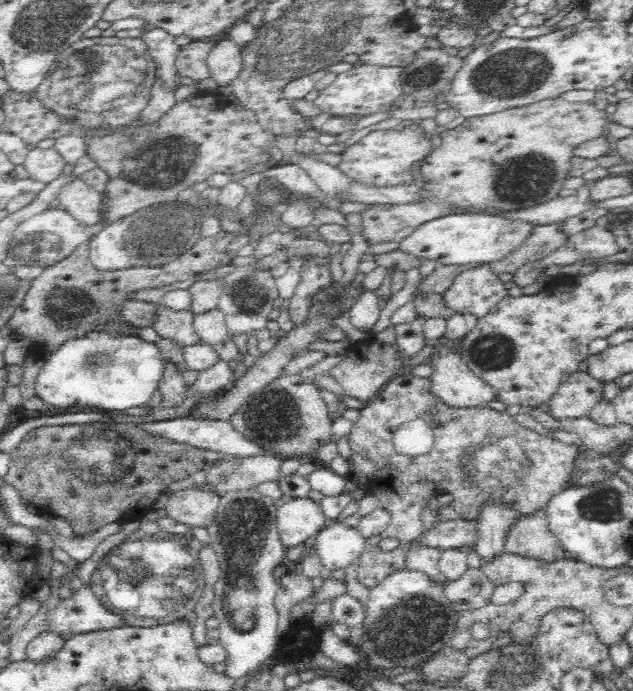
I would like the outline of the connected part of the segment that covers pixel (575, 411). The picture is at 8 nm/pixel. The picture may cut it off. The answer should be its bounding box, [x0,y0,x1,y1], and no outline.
[548,371,604,418]

